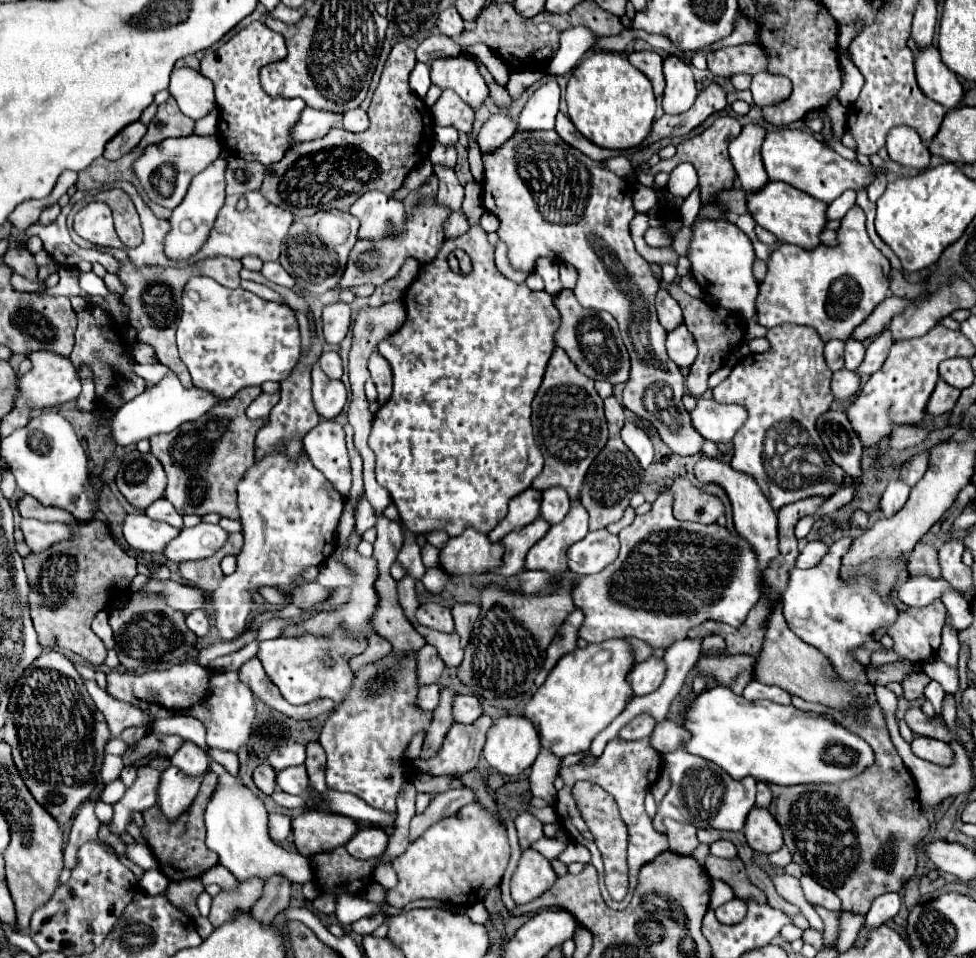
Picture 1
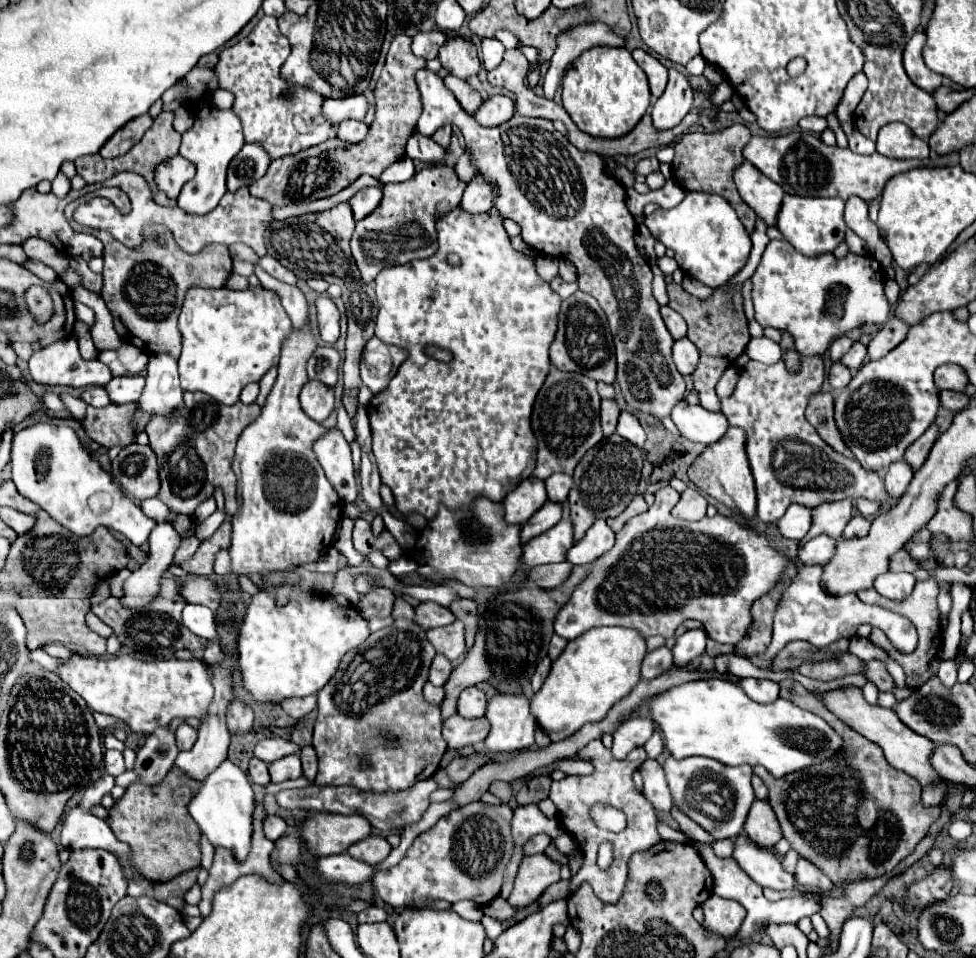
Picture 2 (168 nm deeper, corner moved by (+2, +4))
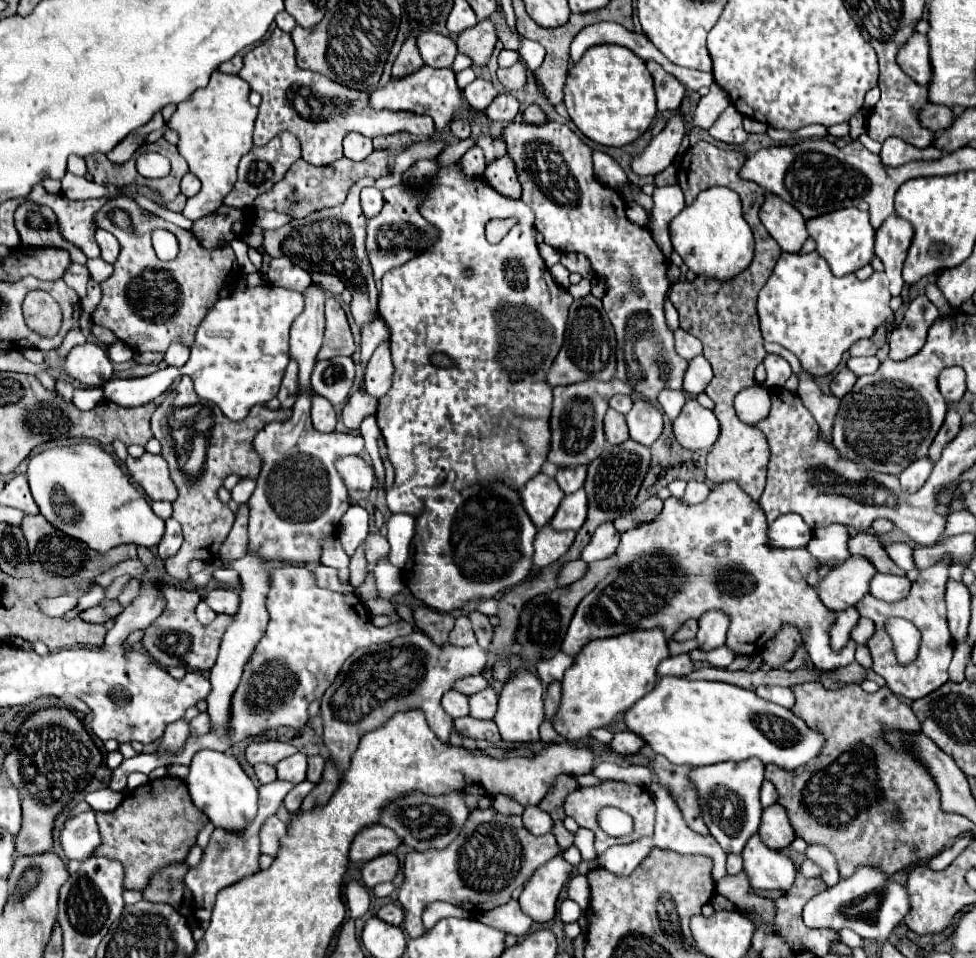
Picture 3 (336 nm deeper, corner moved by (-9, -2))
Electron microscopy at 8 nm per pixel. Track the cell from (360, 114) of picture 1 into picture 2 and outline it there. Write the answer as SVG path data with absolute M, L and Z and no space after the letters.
M348 119L344 123L338 125L338 137L342 141L348 141L348 143L358 143L366 137L368 133L368 125L364 121L356 121L356 119Z

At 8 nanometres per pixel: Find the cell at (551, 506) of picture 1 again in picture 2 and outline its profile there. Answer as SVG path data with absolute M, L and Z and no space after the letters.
M550 475L546 481L546 491L548 491L548 501L554 501L554 503L566 503L566 497L568 497L568 491L572 487L572 479L568 475Z

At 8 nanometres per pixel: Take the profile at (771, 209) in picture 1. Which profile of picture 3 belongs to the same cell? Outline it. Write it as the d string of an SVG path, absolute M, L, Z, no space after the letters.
M857 207L839 209L839 211L833 211L833 213L807 221L807 229L809 229L809 235L817 241L819 255L827 261L833 275L837 275L837 277L855 273L857 269L869 265L875 257L875 249L873 249L875 229L869 223L867 211L859 211Z

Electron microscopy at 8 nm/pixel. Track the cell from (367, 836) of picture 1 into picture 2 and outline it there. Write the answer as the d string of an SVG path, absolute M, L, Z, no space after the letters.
M368 835L368 837L362 839L360 843L354 843L354 845L348 849L348 855L352 855L352 857L358 859L358 861L376 865L376 863L384 861L390 851L392 851L392 847L390 847L390 843L386 841L386 837L382 837L382 835Z

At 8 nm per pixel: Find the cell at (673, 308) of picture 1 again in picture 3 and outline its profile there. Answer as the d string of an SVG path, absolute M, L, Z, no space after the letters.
M677 329L675 331L675 351L679 353L679 357L691 361L693 357L701 355L701 341L697 337L693 337L691 333Z

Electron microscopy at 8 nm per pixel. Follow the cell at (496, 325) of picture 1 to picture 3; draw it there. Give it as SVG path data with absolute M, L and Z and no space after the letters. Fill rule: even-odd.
M457 165L439 167L419 187L419 191L421 191L419 193L419 213L431 225L435 225L439 229L439 239L437 239L435 245L429 245L423 253L419 253L419 257L413 257L411 261L407 261L407 265L401 265L399 269L387 271L381 279L379 315L385 319L387 327L391 331L389 343L391 343L391 361L393 361L395 373L393 373L391 389L379 399L379 409L377 409L377 415L375 415L377 425L383 433L387 449L389 449L389 461L395 469L395 481L393 481L391 487L385 489L387 507L389 507L391 513L409 513L409 515L417 515L417 513L423 511L423 501L415 495L413 489L441 485L447 479L449 471L457 473L457 481L455 481L457 489L465 489L465 487L479 483L479 481L505 481L513 489L521 489L531 477L535 477L541 471L541 465L547 459L547 451L549 451L549 439L551 439L549 415L551 415L551 403L553 403L553 393L551 393L553 389L545 383L545 375L547 375L553 359L557 357L557 353L563 345L563 333L565 333L565 327L567 327L567 313L569 313L569 307L573 303L573 297L565 289L557 293L557 299L551 297L551 291L557 289L557 287L553 283L553 287L549 289L549 283L545 283L547 271L545 271L545 263L539 255L537 241L535 241L533 211L521 199L509 199L509 197L503 197L501 193L495 193L495 189L491 189L491 185L487 185L487 181L483 181L483 177L467 177L465 173L461 173L461 169ZM507 217L517 217L519 223L497 245L491 245L485 239L485 225L491 219L507 219ZM469 263L475 263L475 273L471 273L471 275L467 275ZM435 353L447 355L455 365L449 365L449 367L431 365L431 355L435 355ZM503 419L513 423L515 429L521 429L527 435L527 441L519 441L517 437L503 431L501 425L499 425Z

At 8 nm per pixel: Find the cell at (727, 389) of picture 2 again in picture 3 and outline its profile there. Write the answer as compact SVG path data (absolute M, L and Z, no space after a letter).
M753 385L743 389L735 397L735 411L737 417L743 423L757 423L763 417L767 417L771 409L771 399L769 399L769 389L765 385Z

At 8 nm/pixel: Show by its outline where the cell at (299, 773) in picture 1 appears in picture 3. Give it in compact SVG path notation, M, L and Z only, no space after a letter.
M295 753L283 761L279 761L275 765L277 769L277 779L289 781L289 783L301 783L305 781L305 773L307 773L307 757L303 753Z

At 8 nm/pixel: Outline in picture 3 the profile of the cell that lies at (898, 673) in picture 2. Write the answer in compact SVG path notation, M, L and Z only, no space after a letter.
M857 645L855 660L864 668L872 668L873 661L866 645Z

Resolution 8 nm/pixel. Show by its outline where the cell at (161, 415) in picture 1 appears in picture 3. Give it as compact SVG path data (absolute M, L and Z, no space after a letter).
M173 341L165 353L165 363L167 365L175 365L175 367L183 367L183 363L187 363L187 357L189 357L189 349L187 345L179 343L179 341Z

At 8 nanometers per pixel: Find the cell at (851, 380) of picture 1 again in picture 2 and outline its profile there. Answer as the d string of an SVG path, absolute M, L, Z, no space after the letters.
M834 363L830 373L828 373L828 383L832 385L832 389L844 389L852 379L852 373L848 367L844 367L842 363Z

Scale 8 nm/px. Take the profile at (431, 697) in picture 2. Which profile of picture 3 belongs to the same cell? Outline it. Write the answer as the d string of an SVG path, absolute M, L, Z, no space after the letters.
M451 689L449 693L443 695L441 705L443 705L443 709L445 709L453 719L469 715L469 697L463 695L463 693L459 693L459 691L455 691L455 689Z

